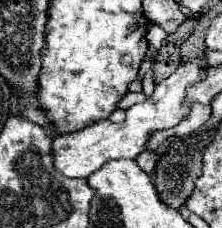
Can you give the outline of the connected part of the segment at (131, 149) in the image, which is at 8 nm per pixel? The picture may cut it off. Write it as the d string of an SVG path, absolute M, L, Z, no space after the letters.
M198 57L190 59L190 61L182 61L180 67L176 69L176 73L172 73L168 79L164 79L162 83L156 85L156 91L150 99L146 99L144 103L132 105L126 111L124 123L118 125L118 123L112 123L106 119L102 123L88 125L80 131L56 137L52 143L54 167L58 167L58 171L62 171L62 175L66 175L66 177L86 179L90 173L94 173L98 167L102 167L108 159L138 157L144 151L144 145L152 131L176 127L188 115L190 109L182 107L182 99L186 97L186 87L190 87L190 83L196 83L198 79L202 79L202 69L198 67Z

